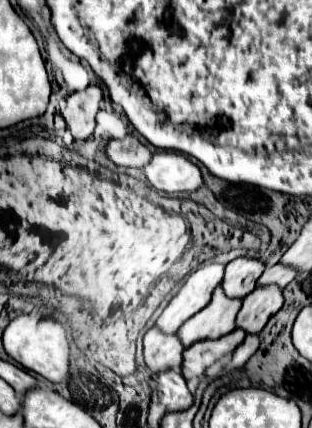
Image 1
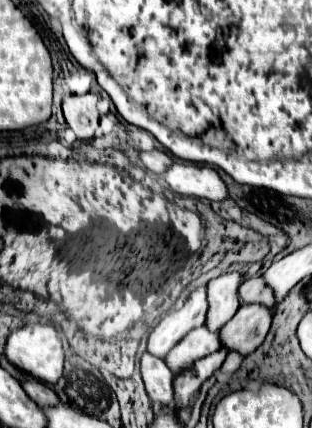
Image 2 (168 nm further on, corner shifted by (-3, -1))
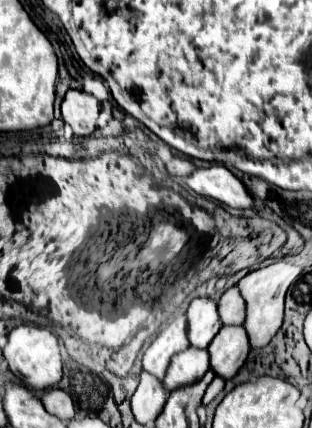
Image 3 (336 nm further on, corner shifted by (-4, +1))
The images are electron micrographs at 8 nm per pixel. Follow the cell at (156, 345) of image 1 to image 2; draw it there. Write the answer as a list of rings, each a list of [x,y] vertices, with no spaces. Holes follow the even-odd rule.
[[[145,351],[141,357],[141,375],[153,403],[159,403],[159,405],[175,403],[175,391],[173,391],[175,373],[167,369],[165,359],[159,359]]]

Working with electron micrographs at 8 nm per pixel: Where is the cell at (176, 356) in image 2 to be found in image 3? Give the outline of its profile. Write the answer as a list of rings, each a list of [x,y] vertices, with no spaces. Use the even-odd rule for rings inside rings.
[[[188,347],[186,351],[172,357],[168,373],[164,377],[164,387],[170,391],[194,385],[208,371],[208,351]]]

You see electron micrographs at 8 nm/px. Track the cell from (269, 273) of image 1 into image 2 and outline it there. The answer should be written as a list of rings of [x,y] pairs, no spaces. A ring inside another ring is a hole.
[[[261,277],[247,279],[239,287],[239,297],[243,303],[263,303],[267,307],[273,307],[273,303],[275,303],[275,295],[273,295],[271,287],[267,287],[267,283],[263,283]]]

